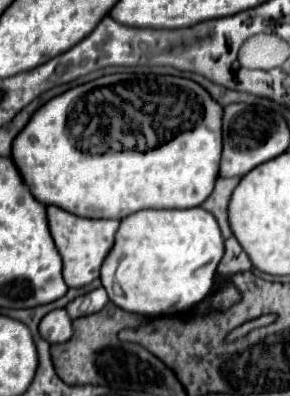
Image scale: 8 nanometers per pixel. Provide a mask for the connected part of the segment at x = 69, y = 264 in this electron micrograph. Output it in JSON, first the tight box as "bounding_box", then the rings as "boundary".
{"bounding_box":[47,205,119,287],"boundary":[[[55,205],[47,207],[47,219],[49,229],[53,235],[53,241],[63,257],[63,279],[69,287],[83,287],[99,277],[99,269],[113,249],[115,233],[119,229],[119,219],[87,219],[73,215],[69,211],[63,211]]]}

